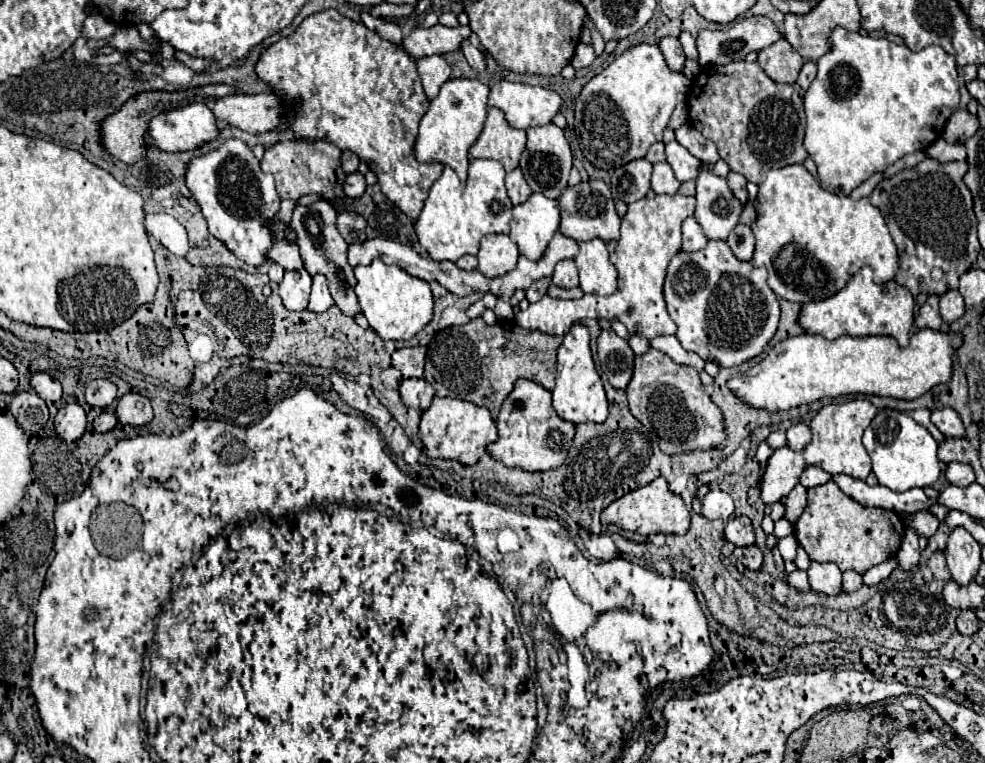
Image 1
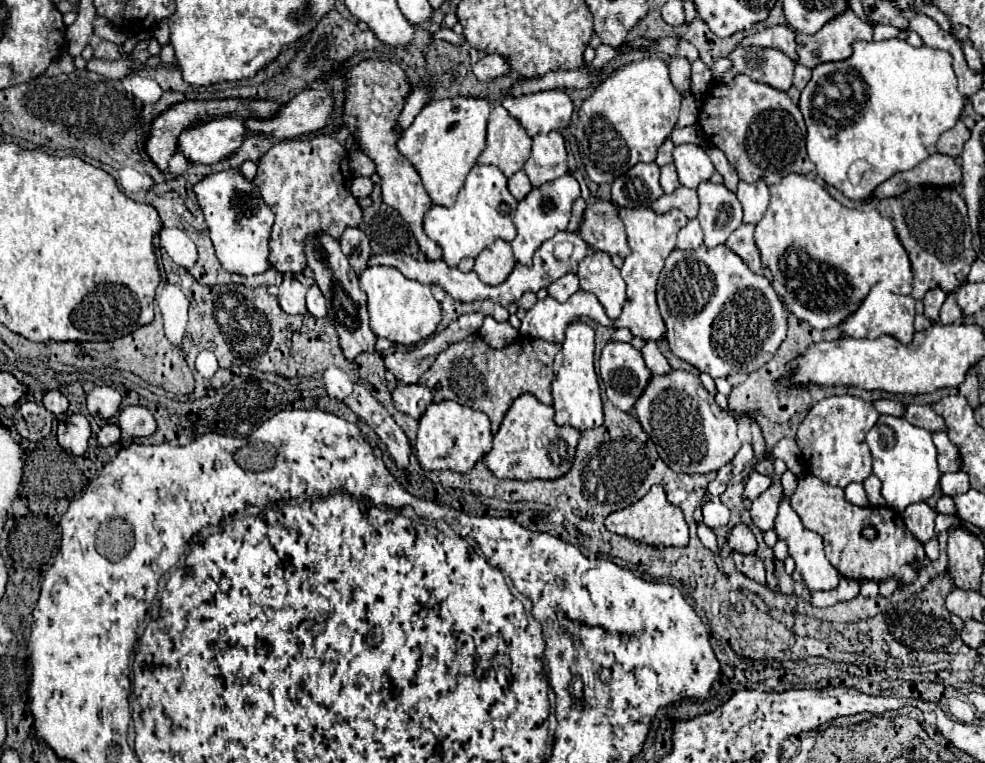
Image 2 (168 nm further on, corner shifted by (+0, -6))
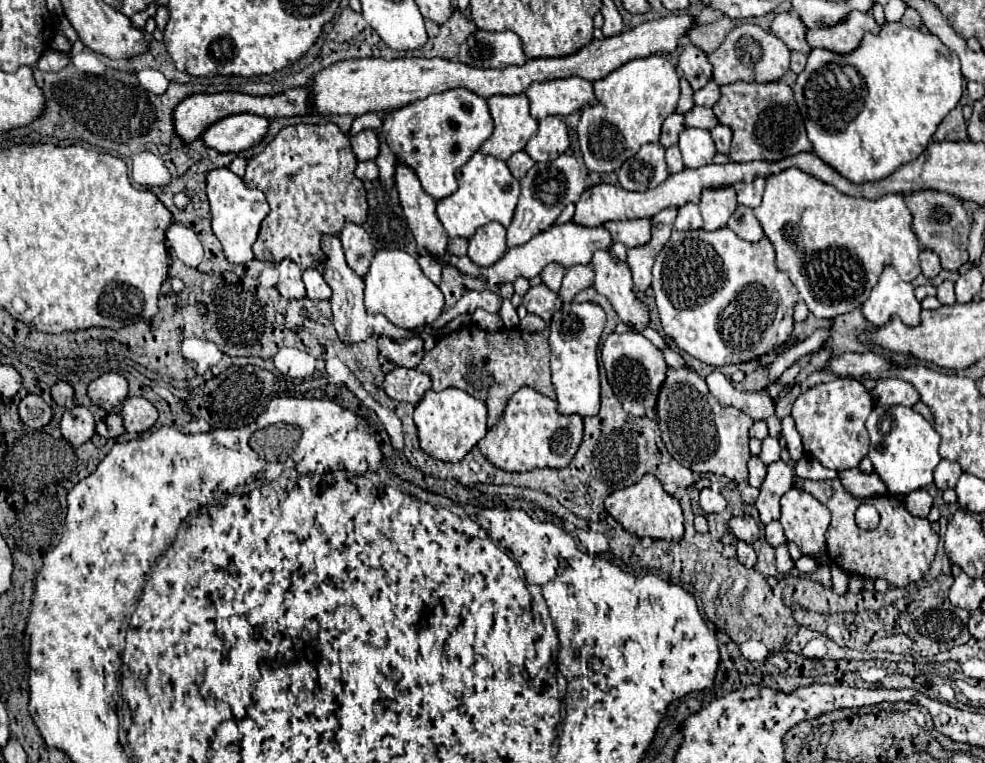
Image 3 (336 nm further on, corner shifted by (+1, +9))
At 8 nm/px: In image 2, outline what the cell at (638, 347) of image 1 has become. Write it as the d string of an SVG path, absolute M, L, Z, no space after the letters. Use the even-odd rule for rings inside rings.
M648 340L640 352L642 352L642 358L644 358L644 362L652 374L664 374L664 372L672 370L668 360L664 358L664 354L660 352L660 348L654 340Z

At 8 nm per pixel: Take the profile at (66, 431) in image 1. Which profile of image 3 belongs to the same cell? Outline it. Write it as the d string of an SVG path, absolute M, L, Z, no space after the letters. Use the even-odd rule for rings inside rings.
M81 405L67 409L61 419L61 433L73 447L79 447L89 441L95 433L95 421L91 411Z

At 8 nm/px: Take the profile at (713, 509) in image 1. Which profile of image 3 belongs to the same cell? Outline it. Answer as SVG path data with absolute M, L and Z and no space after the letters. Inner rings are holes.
M709 487L701 491L701 499L699 499L699 507L703 509L703 513L721 513L725 509L725 499L721 495L721 491L717 487Z

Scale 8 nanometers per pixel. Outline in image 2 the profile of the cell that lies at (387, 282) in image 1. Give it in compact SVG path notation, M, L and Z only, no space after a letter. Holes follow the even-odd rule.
M388 266L366 268L360 276L360 288L368 296L368 314L370 314L372 332L376 336L388 338L390 342L398 342L406 346L418 344L424 338L428 338L442 320L440 304L432 296L430 286L404 278L396 268L388 268Z

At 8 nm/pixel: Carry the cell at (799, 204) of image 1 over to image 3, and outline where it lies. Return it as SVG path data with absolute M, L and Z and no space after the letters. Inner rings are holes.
M785 169L777 175L767 177L763 203L753 209L759 219L767 239L773 243L777 253L777 267L789 273L789 279L799 289L801 299L807 303L809 311L815 317L833 319L837 315L849 313L861 307L871 289L877 285L881 271L887 265L893 265L903 281L913 281L919 273L919 239L911 231L911 213L905 205L903 195L885 195L877 201L855 199L845 193L839 193L833 185L827 185L801 169Z

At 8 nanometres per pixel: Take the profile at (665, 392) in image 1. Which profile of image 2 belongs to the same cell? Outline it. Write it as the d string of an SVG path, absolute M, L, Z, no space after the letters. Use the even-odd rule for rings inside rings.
M670 370L668 374L652 374L642 396L634 404L636 418L644 432L658 446L660 458L674 470L684 474L706 474L720 470L740 450L736 436L736 420L722 410L714 396L706 392L698 376L686 370Z

